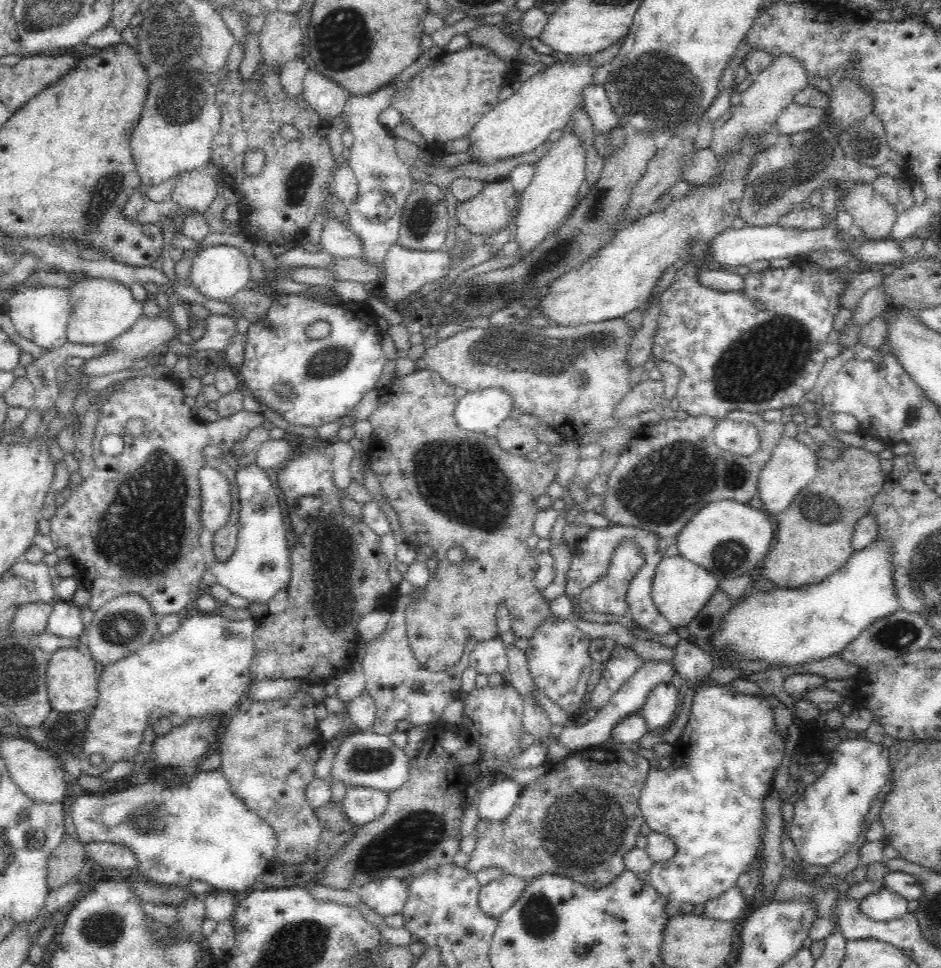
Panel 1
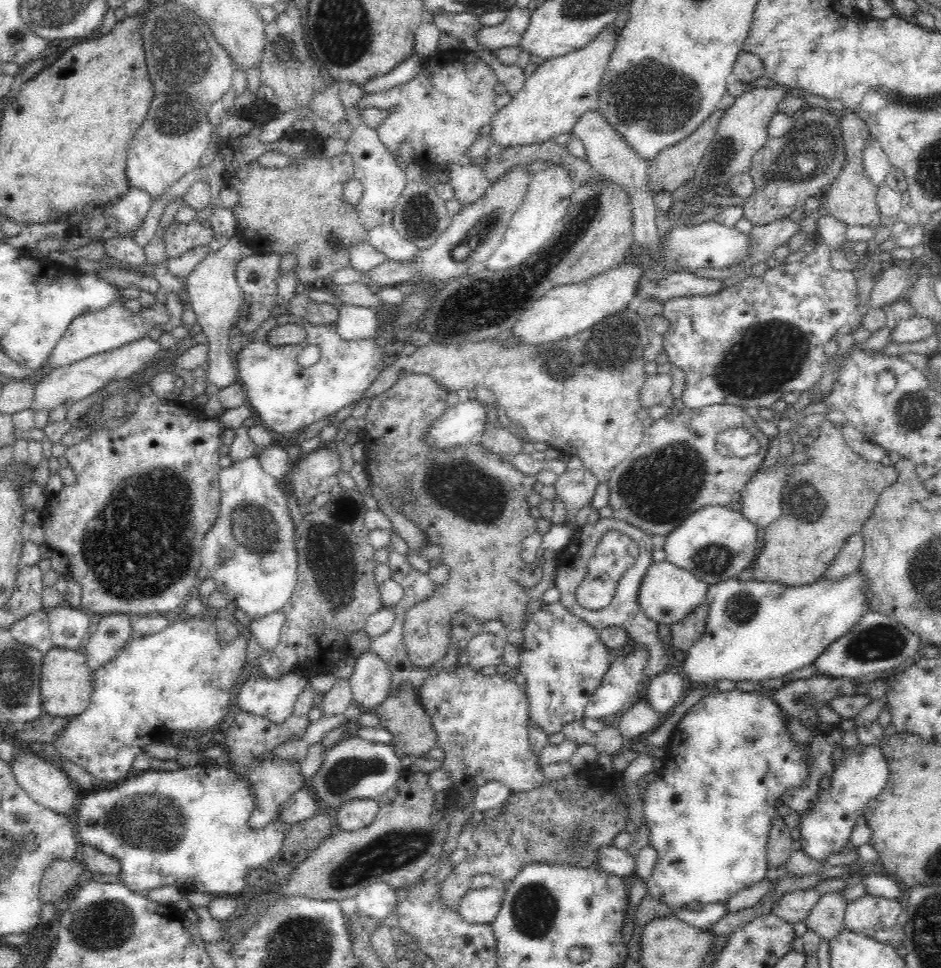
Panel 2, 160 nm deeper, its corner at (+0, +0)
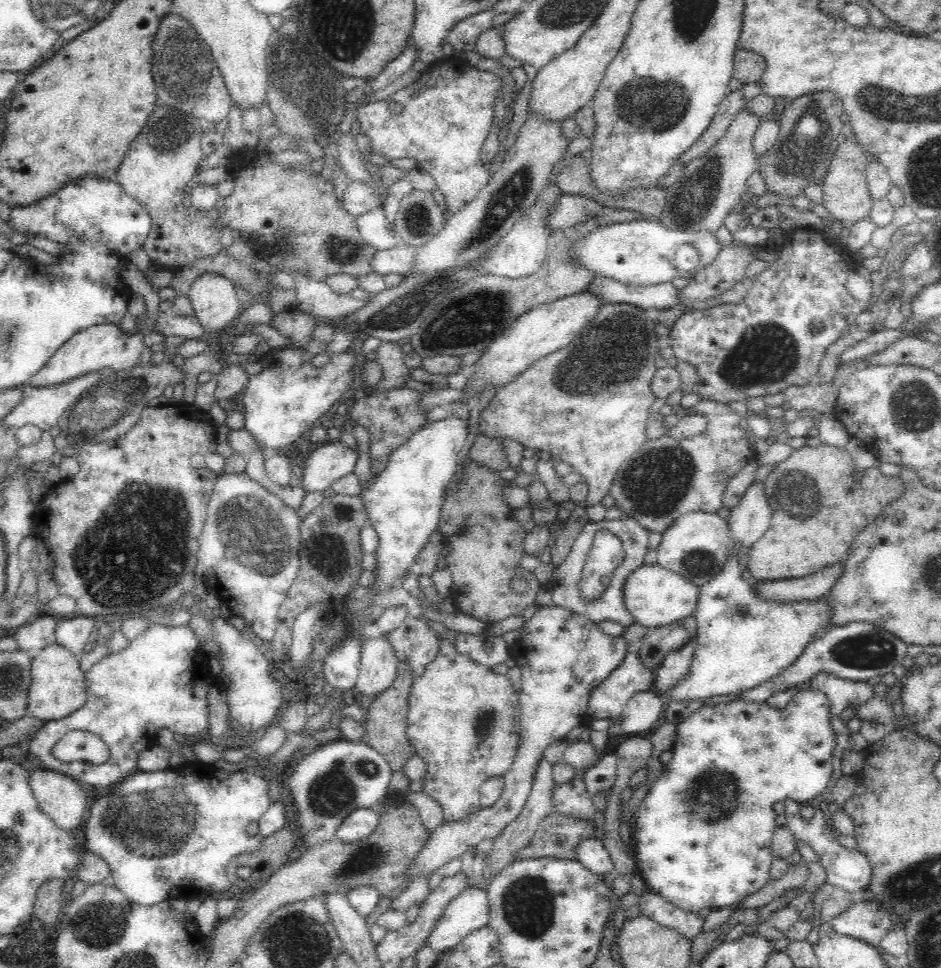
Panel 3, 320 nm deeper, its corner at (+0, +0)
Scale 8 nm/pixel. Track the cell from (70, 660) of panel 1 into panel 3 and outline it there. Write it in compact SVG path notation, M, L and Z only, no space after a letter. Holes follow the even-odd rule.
M52 644L40 650L30 661L32 682L26 694L27 715L39 720L56 721L79 710L86 702L85 672L78 667L79 657L71 654L64 646Z

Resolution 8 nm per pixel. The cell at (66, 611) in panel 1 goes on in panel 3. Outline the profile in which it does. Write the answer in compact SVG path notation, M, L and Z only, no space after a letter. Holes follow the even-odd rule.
M73 615L73 617L56 617L56 644L64 646L71 654L77 657L84 653L91 646L88 642L93 632L94 618Z

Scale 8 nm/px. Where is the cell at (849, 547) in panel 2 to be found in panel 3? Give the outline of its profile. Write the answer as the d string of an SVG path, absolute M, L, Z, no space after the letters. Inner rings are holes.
M842 561L801 578L751 582L757 598L763 602L792 604L812 602L824 597L843 574Z

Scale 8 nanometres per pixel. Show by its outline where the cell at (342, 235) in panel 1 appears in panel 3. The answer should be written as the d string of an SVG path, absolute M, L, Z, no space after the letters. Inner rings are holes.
M399 243L398 246L388 250L380 249L374 253L372 268L374 272L384 274L398 274L408 276L412 274L411 268L415 259L417 248Z

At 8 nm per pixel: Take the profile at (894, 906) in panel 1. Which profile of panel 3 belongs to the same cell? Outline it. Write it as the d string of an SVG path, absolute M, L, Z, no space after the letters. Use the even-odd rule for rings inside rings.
M874 901L851 903L829 922L836 933L878 946L892 926L892 914Z

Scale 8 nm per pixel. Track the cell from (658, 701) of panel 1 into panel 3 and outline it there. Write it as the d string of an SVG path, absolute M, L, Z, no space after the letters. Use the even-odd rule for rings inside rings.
M692 638L687 644L684 644L679 650L669 653L665 659L659 664L654 673L654 683L652 690L658 695L666 690L670 690L670 686L677 684L691 667L694 657L696 642Z

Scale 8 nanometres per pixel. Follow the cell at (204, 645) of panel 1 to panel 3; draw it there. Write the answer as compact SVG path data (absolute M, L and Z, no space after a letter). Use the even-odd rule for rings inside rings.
M151 623L144 633L141 633L137 638L130 641L127 648L124 648L121 652L116 652L112 654L108 654L105 658L102 658L100 661L96 662L90 667L88 672L85 672L84 676L86 677L86 702L84 706L82 706L79 710L73 711L71 714L68 714L65 718L57 719L56 721L46 721L45 724L34 734L30 734L28 738L26 738L28 743L28 753L32 754L32 756L36 756L40 762L42 762L42 766L44 769L56 771L58 773L66 774L71 776L72 778L77 779L80 784L88 785L88 786L96 786L96 788L100 786L108 787L112 785L118 784L118 782L126 777L131 770L137 767L138 754L142 752L142 750L146 749L148 745L154 742L157 738L158 729L168 728L172 730L172 732L178 732L181 735L192 736L194 734L201 734L203 730L207 730L208 725L208 710L207 710L207 701L206 701L206 685L210 681L214 681L214 677L209 669L209 661L211 657L209 657L206 653L204 653L200 646L198 646L198 642L191 630L190 627L183 625L178 627L169 627L161 624ZM70 731L86 731L100 737L104 744L108 745L109 748L109 756L105 763L93 765L92 763L88 763L87 761L74 761L74 762L62 762L56 760L56 758L50 755L52 748L54 748L55 744L59 741L59 738L62 738L64 735L67 735Z

